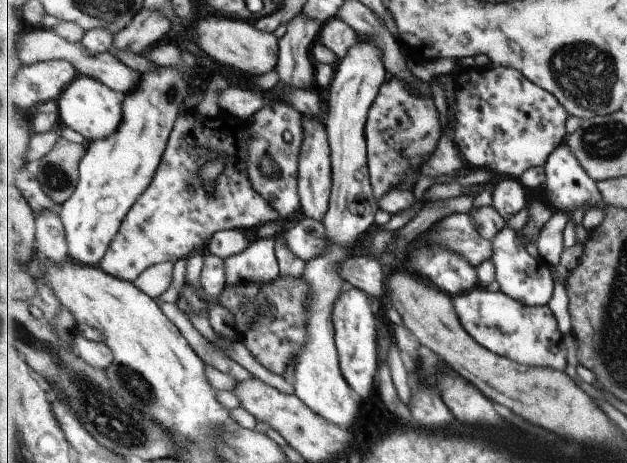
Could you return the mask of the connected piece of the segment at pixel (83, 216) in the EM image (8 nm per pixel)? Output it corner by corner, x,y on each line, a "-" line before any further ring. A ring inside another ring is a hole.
185,53
185,61
182,61
184,69
158,66
153,73
141,73
143,83
139,89
123,95
124,119
121,127
105,139
86,143
87,154
80,163
79,185
59,210
69,243
69,254
77,263
100,265
131,207
149,189
168,145
169,135
179,118
179,105
185,101
189,87
183,73
187,71
185,63
193,67
193,61
195,57

